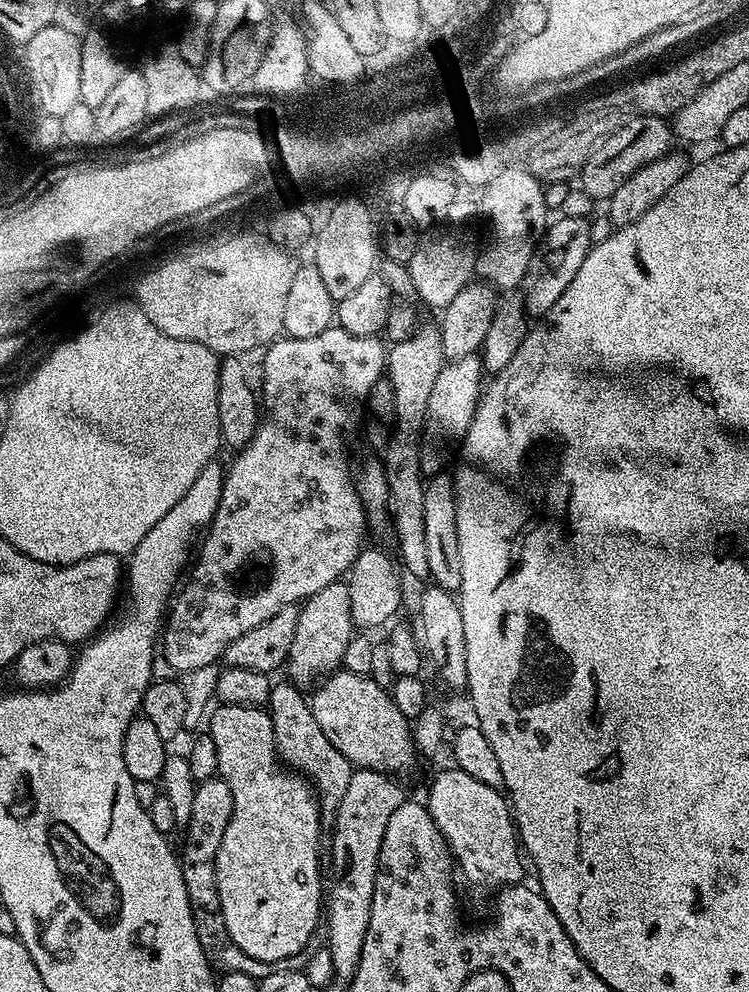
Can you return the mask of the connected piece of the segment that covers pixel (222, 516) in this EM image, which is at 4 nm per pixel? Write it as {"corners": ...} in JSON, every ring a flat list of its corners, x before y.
{"corners":[[333,326,331,328,327,328,326,330,322,330,322,334,314,334,314,338,294,338,293,336,288,336,287,338,277,338,272,341,271,344,267,345,263,349,262,355,264,355,264,361,260,364,260,384,258,380,258,392,262,397,262,419,260,425,256,428,256,433,254,434,254,438,250,438,250,442,247,446,242,449,239,449,235,453,236,456,232,460,232,465,229,463,227,465,225,474,224,474,224,485,222,486,222,498,218,502,218,510,215,514,212,515,212,523,207,525,206,531,202,536,202,543,199,545,200,548,200,557,195,557,194,567,191,569,192,577,188,580,188,585,185,586,184,589,181,587,179,589,178,595,171,601,170,611,166,616,166,627,162,632,162,652,164,648,164,654,162,654,163,659,168,662,170,667,173,670,173,673,183,674,188,671,196,670,198,667,202,666,210,666,211,664,217,663,223,657,225,650,230,646,230,642,234,642,234,638,242,638,242,634,246,634,249,630,254,630,254,626,262,626,262,622,266,622,270,618,274,618,274,614,278,614,285,608,286,606,290,606,291,604,299,605,301,602,305,600,309,600,311,596,314,594,318,594,318,590,322,590,326,586,330,586,331,584,337,583,347,573,348,569,351,568,352,563,356,561,356,555,362,550,362,545,365,543,364,540,364,524,366,525,366,513,364,511,364,507,362,506,362,502,360,501,360,496,356,493,356,486,354,483,354,472,353,469,348,469,348,452,344,447,348,444,348,432,352,432,356,428,356,423,361,423,362,413,366,408,366,401,368,399,368,395,370,394,370,390,374,386,374,382,378,382,386,372,386,344,383,339,379,335,368,336,368,337,356,337,350,335,347,330,341,328,339,326]]}

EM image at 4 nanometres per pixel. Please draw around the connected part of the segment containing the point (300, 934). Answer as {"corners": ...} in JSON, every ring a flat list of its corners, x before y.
{"corners":[[225,703,219,707,211,709,206,732,214,738,214,747,218,749,219,779,232,776,230,790,235,818,226,826,226,834,222,834,222,842,218,846,218,898,226,918,226,930,233,942,250,954,250,958,275,966,279,960,305,951,309,947,308,939,316,932,316,923,322,920,320,806,313,785,303,775,285,771,282,767,276,751,272,718,263,707]]}

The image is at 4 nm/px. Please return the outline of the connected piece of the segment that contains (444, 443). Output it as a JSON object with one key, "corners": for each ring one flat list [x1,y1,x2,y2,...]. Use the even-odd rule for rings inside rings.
{"corners":[[476,354,448,360,442,366,442,374,438,374,438,379,434,381,426,405,424,437,420,447,420,461,425,477,431,478,447,469,444,467,447,466,448,459,451,456,453,459,458,445,470,430,470,422,476,413,476,404,482,395,485,380,484,361]]}

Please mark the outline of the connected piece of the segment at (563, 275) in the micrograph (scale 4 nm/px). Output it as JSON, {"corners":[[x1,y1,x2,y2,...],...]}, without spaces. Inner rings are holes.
{"corners":[[557,217,541,235,536,248,531,252,530,263,523,276,523,282,518,291,523,298,524,309,532,318,542,318,558,298,574,280,585,256,591,248,589,242,590,222,585,217]]}

